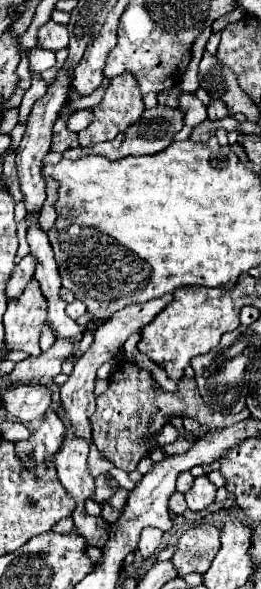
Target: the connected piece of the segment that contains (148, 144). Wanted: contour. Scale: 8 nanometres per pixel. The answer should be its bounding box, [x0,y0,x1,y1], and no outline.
[63,105,183,160]

